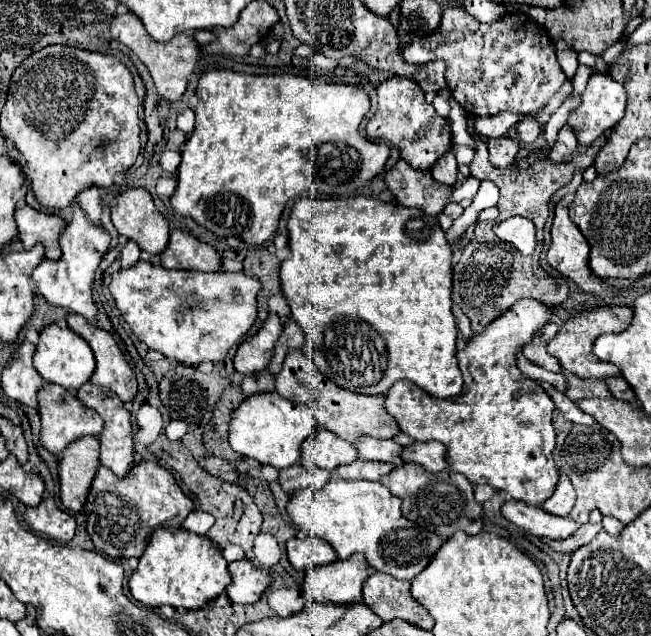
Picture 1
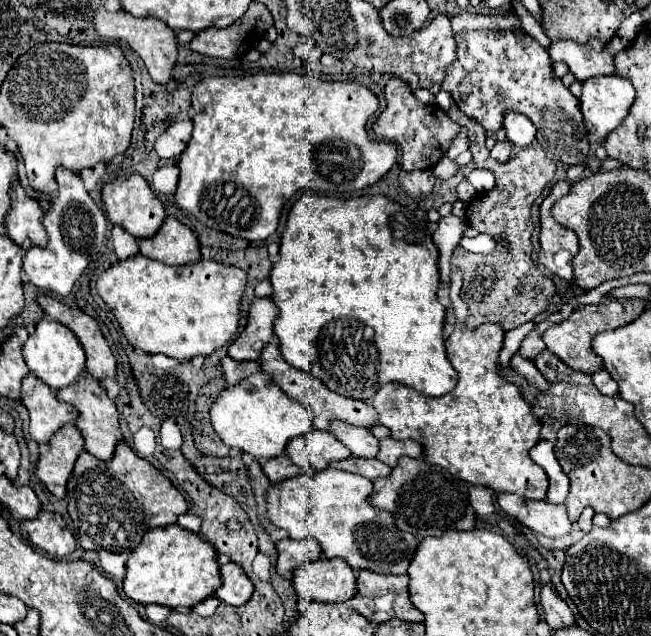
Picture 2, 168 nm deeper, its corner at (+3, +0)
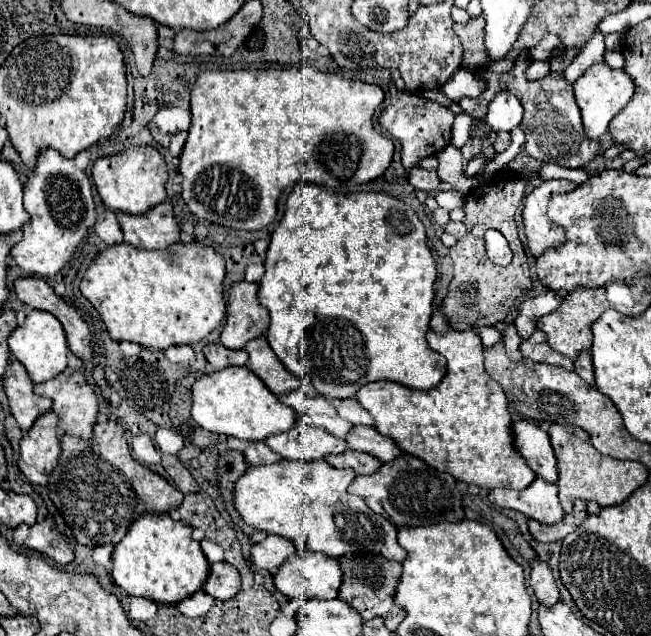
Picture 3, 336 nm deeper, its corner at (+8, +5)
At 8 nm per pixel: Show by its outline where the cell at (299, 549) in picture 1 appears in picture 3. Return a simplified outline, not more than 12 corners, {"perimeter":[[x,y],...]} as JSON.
{"perimeter":[[266,535],[252,545],[250,561],[274,575],[294,545]]}

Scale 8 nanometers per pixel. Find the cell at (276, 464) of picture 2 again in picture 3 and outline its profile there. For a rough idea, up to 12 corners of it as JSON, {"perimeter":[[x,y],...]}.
{"perimeter":[[262,441],[248,443],[244,459],[250,465],[276,463],[282,457]]}

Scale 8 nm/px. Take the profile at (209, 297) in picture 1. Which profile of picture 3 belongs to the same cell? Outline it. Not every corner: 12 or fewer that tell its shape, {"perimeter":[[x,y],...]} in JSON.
{"perimeter":[[118,243],[80,281],[114,341],[162,351],[222,325],[224,259]]}

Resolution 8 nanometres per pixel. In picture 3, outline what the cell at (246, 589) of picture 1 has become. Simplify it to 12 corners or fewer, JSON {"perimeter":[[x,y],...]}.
{"perimeter":[[226,561],[210,565],[202,589],[214,599],[230,599],[240,575]]}

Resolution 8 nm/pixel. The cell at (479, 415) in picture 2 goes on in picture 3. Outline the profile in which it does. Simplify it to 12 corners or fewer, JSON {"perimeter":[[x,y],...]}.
{"perimeter":[[474,329],[428,331],[436,387],[360,387],[376,431],[482,489],[526,489]]}

